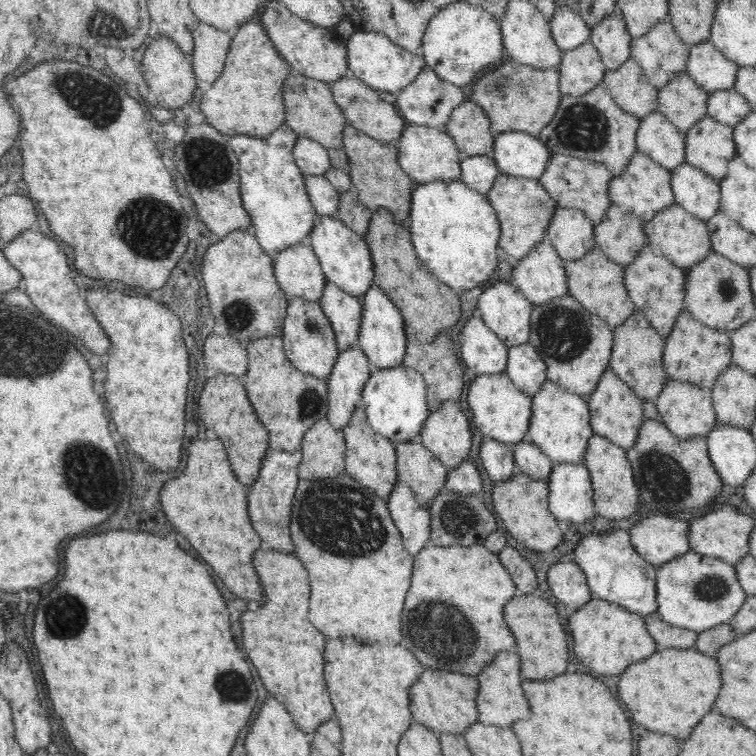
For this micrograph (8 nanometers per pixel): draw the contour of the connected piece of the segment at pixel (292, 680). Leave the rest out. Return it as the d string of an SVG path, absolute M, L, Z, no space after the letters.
M260 550L254 554L254 566L262 580L266 592L266 604L256 612L240 618L244 632L244 648L252 664L256 666L260 680L266 690L281 702L292 715L297 727L309 737L324 720L334 716L334 706L330 704L326 680L324 680L324 644L326 636L312 630L308 622L308 598L310 580L304 564L294 554L282 554L276 550Z

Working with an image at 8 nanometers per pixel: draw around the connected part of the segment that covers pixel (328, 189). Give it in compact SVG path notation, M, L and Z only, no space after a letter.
M306 174L303 176L303 186L318 216L337 217L339 192L326 176Z

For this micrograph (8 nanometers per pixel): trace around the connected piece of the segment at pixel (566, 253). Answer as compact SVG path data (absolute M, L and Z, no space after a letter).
M566 207L556 208L556 212L550 218L546 228L546 241L554 245L556 252L564 261L578 260L596 246L594 224L581 210Z

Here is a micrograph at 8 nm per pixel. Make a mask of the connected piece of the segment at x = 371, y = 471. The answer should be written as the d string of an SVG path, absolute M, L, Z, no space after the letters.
M360 404L351 413L350 422L342 428L343 438L346 439L345 470L360 484L367 486L375 495L388 501L388 496L398 481L396 469L395 444L389 438L378 434L368 422L366 410Z

